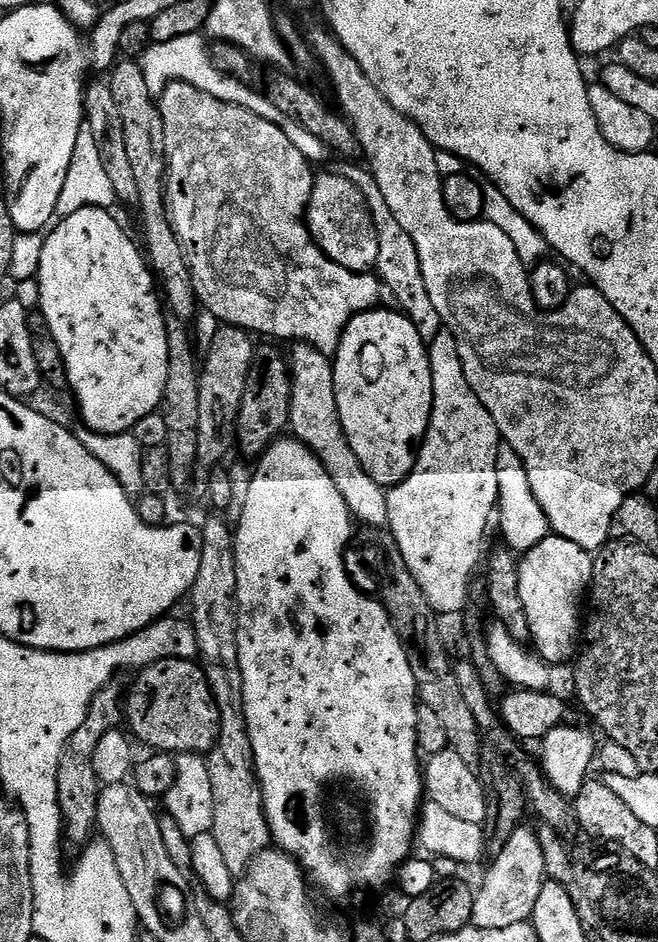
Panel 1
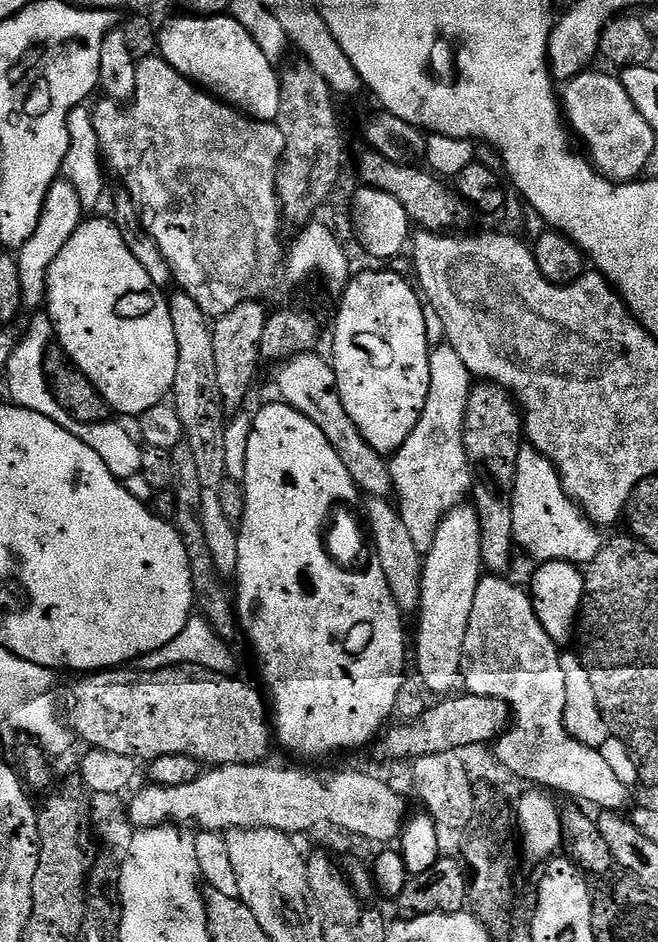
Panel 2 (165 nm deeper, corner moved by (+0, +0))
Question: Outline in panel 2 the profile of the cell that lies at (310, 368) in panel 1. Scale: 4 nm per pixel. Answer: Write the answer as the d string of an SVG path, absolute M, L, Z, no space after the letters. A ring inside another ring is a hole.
M372 498L367 501L366 507L370 518L371 547L374 549L375 563L382 574L386 574L386 586L390 586L390 594L401 613L415 613L420 606L420 587L424 573L422 554L418 546L414 546L406 522L402 522L400 517L400 509L391 499Z

